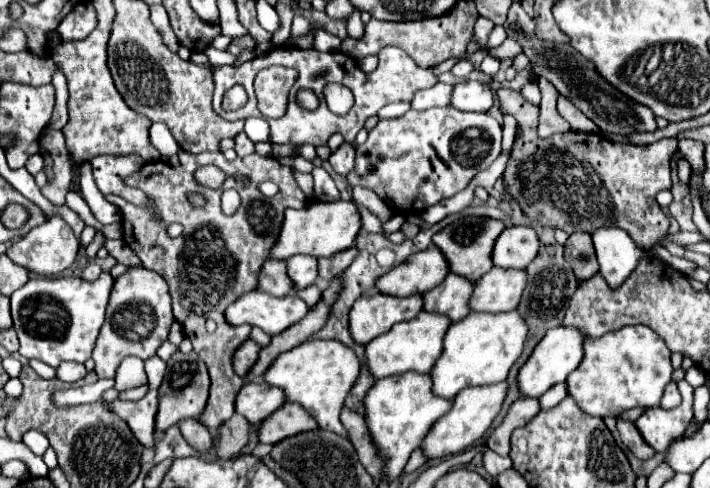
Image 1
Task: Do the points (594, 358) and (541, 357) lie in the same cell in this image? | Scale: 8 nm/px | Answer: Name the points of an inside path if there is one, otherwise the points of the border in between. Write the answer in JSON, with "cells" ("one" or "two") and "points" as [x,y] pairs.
{"cells":"two","points":[[566,381],[568,376],[580,366],[584,359],[584,342],[587,337]]}

